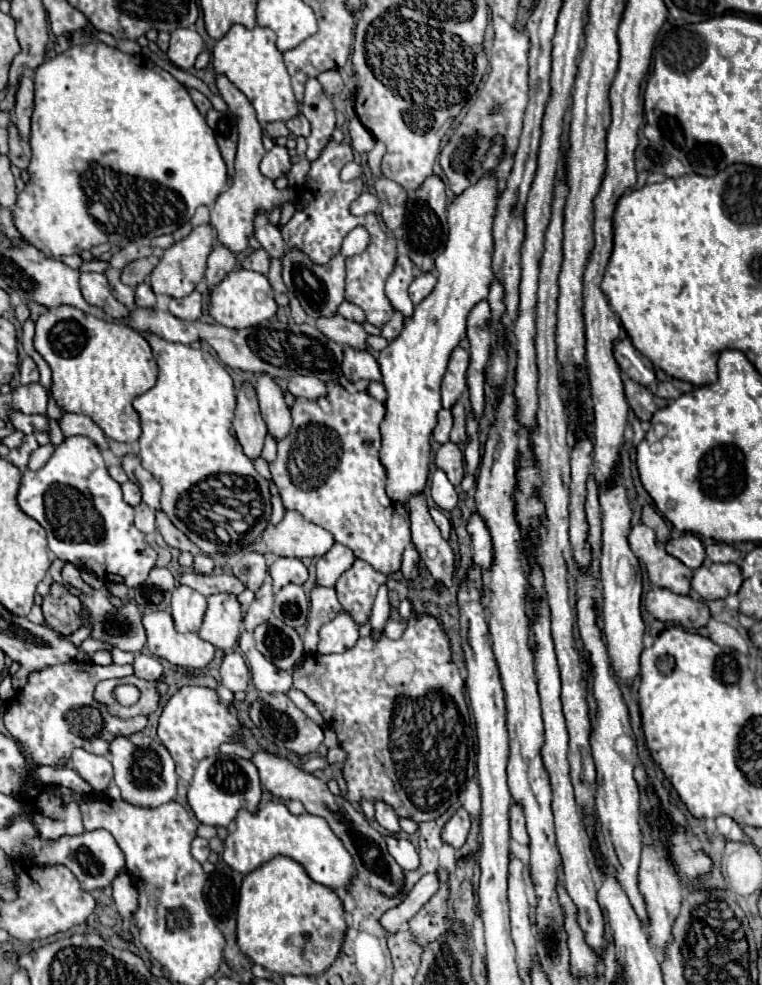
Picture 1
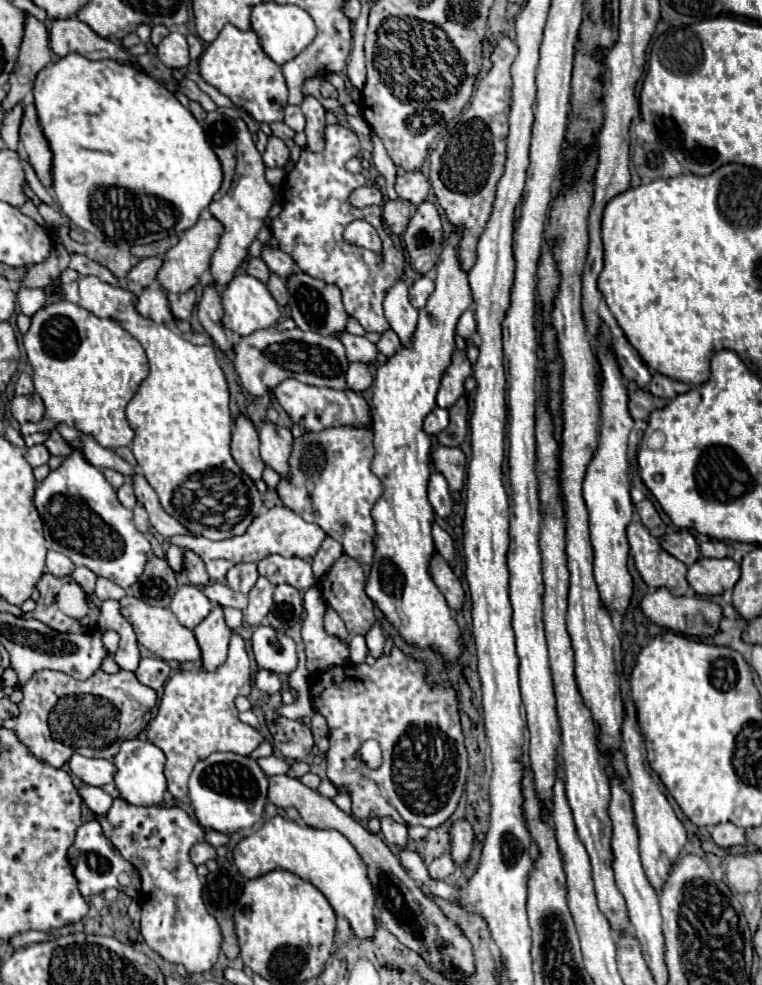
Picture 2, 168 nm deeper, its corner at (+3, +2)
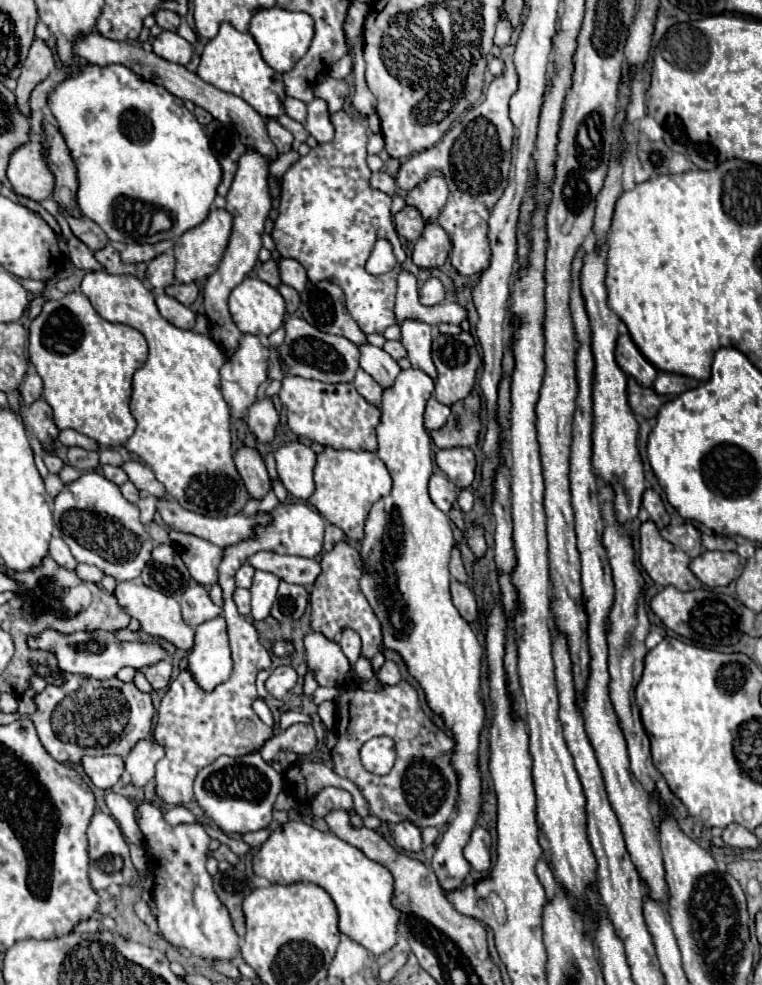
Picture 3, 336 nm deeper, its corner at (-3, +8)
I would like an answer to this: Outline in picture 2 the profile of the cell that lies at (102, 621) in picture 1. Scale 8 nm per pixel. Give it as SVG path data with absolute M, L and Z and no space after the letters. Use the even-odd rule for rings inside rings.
M50 550L46 556L46 570L54 576L70 576L74 572L74 564L64 554Z

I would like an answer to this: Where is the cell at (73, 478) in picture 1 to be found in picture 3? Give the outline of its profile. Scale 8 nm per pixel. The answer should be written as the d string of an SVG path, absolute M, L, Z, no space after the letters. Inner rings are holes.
M84 472L78 480L64 484L62 492L54 498L54 510L52 510L54 522L60 528L60 538L68 544L68 548L72 550L72 556L76 558L76 562L84 562L84 564L94 564L98 566L104 574L114 576L118 582L126 582L126 580L134 580L140 576L140 572L144 570L144 566L150 560L152 548L154 548L154 540L146 534L142 522L138 520L138 506L134 506L132 502L124 500L120 488L116 484L112 484L104 474L100 472Z

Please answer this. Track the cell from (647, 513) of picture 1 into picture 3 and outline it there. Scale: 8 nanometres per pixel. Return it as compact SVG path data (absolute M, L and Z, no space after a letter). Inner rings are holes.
M648 488L648 490L644 492L642 506L648 510L650 518L654 520L654 524L656 524L660 530L670 524L670 516L668 516L668 512L666 512L666 508L664 508L664 502L662 502L660 494L654 492L652 488Z

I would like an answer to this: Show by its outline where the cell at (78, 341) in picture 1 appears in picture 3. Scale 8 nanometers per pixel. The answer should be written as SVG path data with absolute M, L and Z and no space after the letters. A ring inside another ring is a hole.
M70 292L62 300L46 300L38 318L30 324L30 362L44 380L42 398L54 410L54 424L64 430L72 428L102 446L118 448L122 446L132 432L136 430L136 420L130 414L130 396L132 396L132 376L138 368L144 366L148 358L148 344L144 336L126 324L112 324L104 320L88 302L82 292Z

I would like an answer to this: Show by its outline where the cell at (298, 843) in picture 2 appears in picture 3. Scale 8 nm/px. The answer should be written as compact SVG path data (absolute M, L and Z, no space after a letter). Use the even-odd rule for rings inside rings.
M292 818L284 822L284 826L272 830L270 838L254 854L252 868L256 876L262 876L272 884L314 882L322 886L338 908L340 932L362 944L370 954L380 956L394 946L400 914L390 904L394 884L392 874L336 834L320 832L304 820Z

